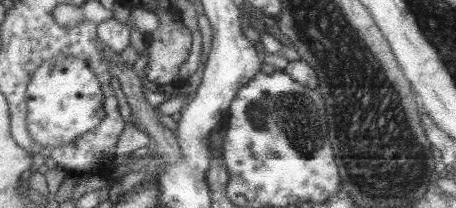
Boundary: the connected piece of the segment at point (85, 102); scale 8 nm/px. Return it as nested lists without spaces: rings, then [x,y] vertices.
[[[60,54],[44,62],[28,86],[28,95],[28,127],[32,139],[36,139],[46,153],[94,130],[106,117],[102,84],[88,64],[74,56]]]

